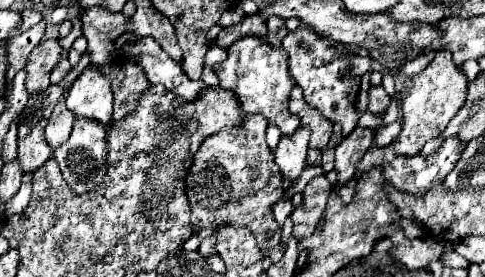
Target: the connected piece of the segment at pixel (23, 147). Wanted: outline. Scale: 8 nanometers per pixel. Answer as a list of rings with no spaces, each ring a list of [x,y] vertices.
[[[84,53],[84,55],[80,57],[78,67],[70,69],[70,73],[64,77],[62,83],[58,83],[58,85],[50,85],[44,93],[34,93],[34,95],[30,95],[28,105],[26,105],[24,111],[20,113],[20,127],[18,127],[18,161],[20,161],[22,169],[24,169],[24,173],[34,173],[38,167],[42,167],[42,165],[52,157],[52,149],[50,149],[50,145],[46,145],[44,127],[46,127],[50,115],[52,115],[52,109],[54,109],[56,103],[62,99],[64,89],[66,89],[68,85],[72,85],[74,79],[76,79],[76,77],[90,65],[90,63],[92,63],[92,61],[90,61],[90,55]]]

